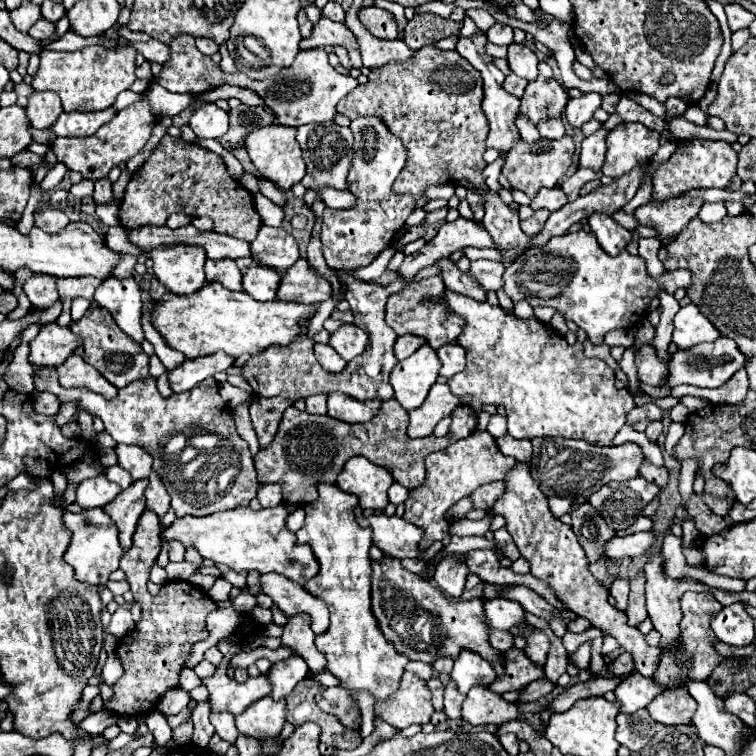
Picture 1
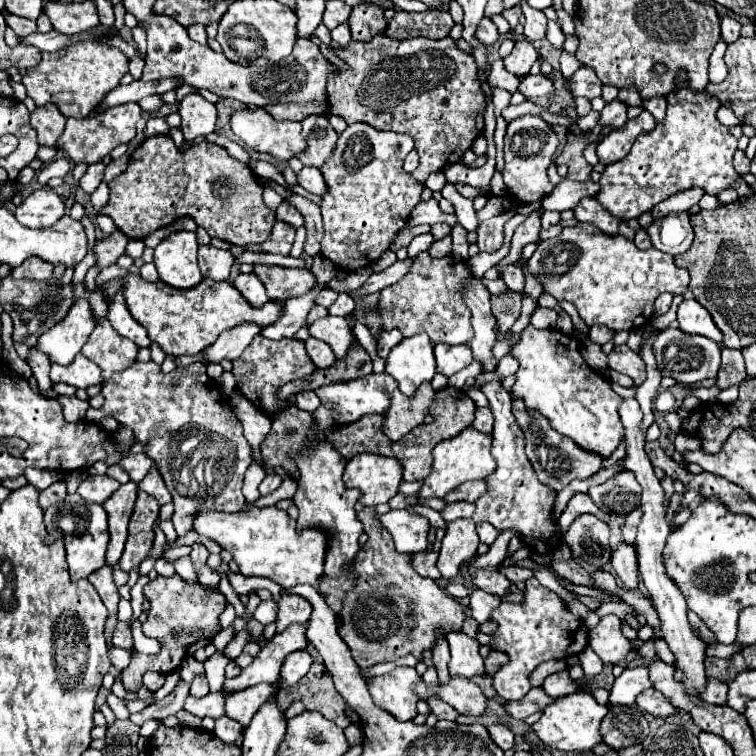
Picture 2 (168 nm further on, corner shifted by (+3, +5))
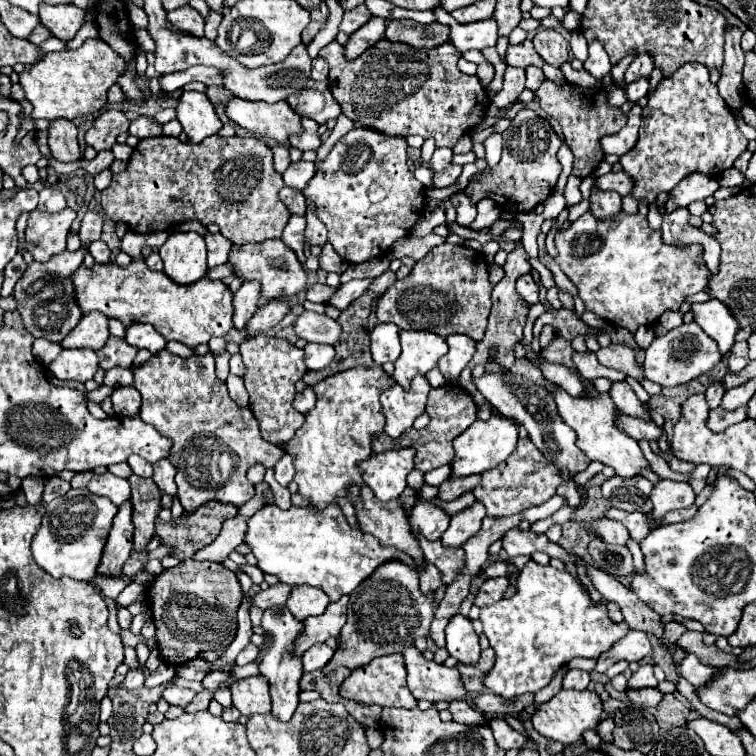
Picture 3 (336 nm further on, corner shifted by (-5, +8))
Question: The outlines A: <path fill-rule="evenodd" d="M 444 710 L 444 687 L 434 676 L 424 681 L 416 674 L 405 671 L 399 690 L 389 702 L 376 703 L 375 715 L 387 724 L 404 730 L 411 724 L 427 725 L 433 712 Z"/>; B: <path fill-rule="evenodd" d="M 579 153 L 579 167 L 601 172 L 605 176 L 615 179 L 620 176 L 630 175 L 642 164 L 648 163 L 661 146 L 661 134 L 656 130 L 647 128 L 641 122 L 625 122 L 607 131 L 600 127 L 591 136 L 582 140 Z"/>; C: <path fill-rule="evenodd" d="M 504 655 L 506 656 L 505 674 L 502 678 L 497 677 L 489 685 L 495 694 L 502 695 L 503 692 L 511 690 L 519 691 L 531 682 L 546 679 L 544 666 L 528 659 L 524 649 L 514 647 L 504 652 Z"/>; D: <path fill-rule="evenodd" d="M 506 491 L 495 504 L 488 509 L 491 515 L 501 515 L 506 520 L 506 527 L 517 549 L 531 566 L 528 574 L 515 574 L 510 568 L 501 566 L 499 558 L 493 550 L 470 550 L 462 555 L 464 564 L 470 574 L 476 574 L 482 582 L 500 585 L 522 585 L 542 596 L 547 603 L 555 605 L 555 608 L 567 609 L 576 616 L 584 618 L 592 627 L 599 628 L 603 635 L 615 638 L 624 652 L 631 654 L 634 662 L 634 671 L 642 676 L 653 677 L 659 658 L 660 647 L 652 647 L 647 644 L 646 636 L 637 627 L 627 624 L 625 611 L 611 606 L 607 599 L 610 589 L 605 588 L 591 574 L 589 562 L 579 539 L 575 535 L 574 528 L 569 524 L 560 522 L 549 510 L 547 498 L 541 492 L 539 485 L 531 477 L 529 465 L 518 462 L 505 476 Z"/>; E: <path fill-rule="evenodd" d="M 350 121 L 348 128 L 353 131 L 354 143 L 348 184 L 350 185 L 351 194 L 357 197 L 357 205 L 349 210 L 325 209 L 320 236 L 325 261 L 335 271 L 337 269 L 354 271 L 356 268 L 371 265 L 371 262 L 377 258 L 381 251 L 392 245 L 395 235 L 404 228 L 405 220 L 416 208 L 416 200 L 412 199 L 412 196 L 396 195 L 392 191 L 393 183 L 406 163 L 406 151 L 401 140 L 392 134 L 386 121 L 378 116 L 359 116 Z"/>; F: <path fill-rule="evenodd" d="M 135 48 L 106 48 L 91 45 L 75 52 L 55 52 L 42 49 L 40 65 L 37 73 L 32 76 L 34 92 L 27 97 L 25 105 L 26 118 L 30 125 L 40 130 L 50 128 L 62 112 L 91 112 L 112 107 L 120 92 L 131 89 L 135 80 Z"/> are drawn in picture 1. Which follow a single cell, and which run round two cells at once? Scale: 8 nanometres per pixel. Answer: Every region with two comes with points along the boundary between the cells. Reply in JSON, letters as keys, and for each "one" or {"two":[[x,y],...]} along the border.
{"A":{"two":[[426,682],[425,686],[431,694],[431,702],[435,711]]},"B":{"two":[[608,131],[604,139],[605,152],[601,166],[602,170]]},"C":"one","D":{"two":[[530,573],[542,580],[551,589],[555,598],[564,608]]},"E":"one","F":{"two":[[35,91],[47,89],[54,91],[58,95],[64,111]]}}

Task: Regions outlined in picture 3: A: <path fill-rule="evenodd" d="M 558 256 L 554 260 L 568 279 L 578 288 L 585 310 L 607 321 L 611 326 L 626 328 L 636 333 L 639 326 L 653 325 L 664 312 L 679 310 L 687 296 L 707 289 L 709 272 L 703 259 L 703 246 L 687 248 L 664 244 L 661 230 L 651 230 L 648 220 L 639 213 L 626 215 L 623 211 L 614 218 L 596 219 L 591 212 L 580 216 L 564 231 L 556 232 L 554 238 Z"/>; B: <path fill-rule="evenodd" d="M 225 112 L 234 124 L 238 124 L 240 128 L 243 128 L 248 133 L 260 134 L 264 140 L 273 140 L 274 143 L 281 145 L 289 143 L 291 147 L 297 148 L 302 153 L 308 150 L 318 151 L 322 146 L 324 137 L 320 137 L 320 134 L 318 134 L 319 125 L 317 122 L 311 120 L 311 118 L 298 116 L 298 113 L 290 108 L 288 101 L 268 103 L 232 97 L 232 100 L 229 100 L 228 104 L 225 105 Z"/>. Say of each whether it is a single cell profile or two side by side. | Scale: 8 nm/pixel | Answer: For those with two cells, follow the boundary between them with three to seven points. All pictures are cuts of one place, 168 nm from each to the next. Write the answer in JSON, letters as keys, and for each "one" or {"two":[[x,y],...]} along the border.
{"A":"one","B":{"two":[[301,117],[300,122],[303,130],[293,134],[288,139],[289,142]]}}

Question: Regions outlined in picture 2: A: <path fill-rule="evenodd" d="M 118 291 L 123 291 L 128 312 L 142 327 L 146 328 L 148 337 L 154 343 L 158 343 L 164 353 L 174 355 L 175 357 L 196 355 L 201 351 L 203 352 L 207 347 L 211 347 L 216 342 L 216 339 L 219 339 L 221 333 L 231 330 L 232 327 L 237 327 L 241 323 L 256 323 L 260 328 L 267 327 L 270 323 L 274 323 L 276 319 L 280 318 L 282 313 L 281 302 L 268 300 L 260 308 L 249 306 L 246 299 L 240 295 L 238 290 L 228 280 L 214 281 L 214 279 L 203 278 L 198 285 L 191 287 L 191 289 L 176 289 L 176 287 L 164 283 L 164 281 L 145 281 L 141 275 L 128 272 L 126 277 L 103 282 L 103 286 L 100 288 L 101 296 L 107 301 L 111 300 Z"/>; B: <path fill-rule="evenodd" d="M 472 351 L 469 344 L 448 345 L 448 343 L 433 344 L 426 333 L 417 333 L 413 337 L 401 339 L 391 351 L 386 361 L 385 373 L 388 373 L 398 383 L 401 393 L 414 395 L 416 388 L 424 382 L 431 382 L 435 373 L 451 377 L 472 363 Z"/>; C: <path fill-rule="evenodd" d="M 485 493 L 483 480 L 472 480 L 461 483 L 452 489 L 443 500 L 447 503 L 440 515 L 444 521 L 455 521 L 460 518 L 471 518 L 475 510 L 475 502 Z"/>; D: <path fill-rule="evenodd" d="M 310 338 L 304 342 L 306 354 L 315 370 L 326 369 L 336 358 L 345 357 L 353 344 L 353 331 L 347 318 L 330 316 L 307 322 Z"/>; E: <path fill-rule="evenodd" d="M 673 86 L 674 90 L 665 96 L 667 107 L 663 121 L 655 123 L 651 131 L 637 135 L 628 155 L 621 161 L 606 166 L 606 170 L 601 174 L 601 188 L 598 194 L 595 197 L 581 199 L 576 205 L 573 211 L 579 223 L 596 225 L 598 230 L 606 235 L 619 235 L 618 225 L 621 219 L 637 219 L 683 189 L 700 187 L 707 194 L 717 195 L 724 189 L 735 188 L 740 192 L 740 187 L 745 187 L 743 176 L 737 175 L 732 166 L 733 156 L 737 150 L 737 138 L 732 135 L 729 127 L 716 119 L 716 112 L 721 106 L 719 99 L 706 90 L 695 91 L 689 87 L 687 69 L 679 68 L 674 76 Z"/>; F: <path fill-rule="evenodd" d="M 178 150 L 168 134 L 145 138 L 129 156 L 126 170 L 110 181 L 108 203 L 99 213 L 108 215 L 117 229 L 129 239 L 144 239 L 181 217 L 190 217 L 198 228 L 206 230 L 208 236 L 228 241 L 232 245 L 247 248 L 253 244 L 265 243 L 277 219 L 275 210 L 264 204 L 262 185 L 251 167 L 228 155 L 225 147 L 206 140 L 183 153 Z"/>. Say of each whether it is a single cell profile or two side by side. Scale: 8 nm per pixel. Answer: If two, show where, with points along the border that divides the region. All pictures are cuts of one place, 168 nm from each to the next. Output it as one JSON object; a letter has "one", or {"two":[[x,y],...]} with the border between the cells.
{"A":"one","B":{"two":[[435,344],[433,351],[437,371]]},"C":{"two":[[474,503],[467,500],[457,500],[447,504]]},"D":{"two":[[310,337],[325,342],[337,357]]},"E":{"two":[[594,197],[606,209],[619,220]]},"F":"one"}

